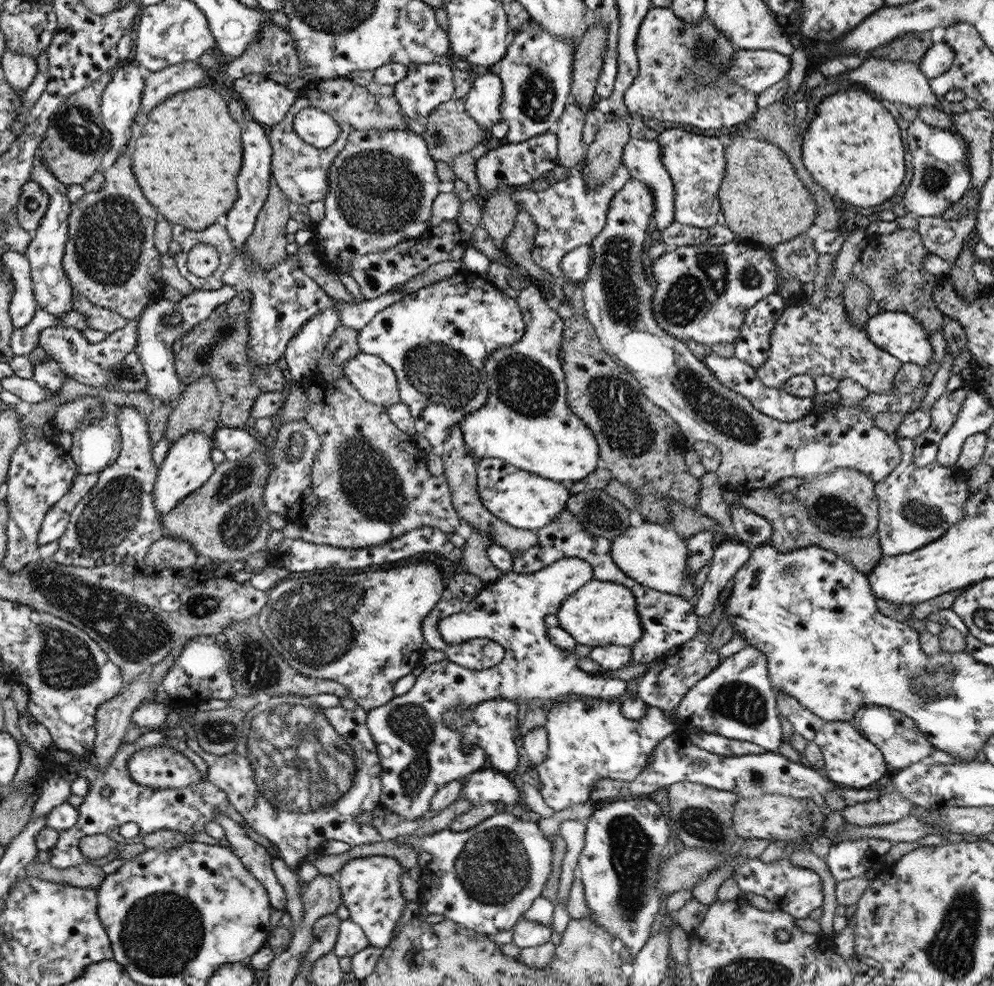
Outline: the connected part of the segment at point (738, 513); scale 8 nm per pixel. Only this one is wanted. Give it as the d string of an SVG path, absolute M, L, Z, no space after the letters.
M738 501L728 504L737 536L751 547L770 542L773 525L762 516L756 515Z

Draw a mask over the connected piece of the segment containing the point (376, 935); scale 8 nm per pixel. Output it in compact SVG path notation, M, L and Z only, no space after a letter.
M372 856L349 861L340 870L341 904L350 911L349 919L362 927L370 946L386 948L396 936L396 926L402 920L406 899L402 895L400 876L408 873L396 858Z

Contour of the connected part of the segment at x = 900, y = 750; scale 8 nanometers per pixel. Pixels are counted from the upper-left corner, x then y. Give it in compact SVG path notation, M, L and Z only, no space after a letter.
M863 706L856 711L850 724L882 752L885 764L892 773L918 762L928 761L928 758L934 752L937 752L937 749L930 743L929 738L919 730L914 719L887 706Z

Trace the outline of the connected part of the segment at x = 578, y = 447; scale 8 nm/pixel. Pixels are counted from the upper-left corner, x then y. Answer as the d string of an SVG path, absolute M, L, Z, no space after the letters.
M525 273L517 278L522 280L522 288L516 303L522 312L526 330L522 340L514 342L512 346L504 346L501 350L494 350L486 358L484 368L489 384L488 400L483 407L466 414L458 426L473 456L480 459L499 458L512 466L560 483L565 480L570 483L580 482L598 466L598 441L584 421L572 412L567 401L565 373L559 355L562 350L563 320L558 316L555 306L541 296L538 283L529 279Z

